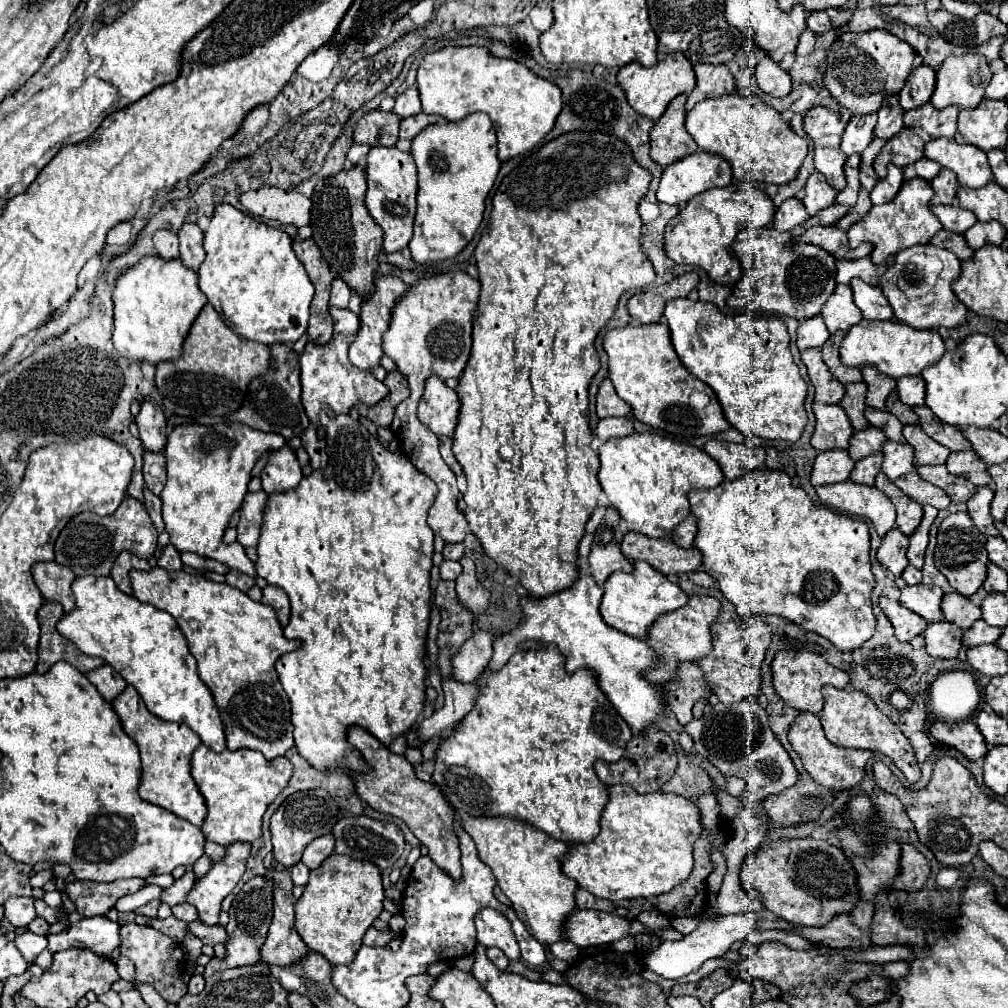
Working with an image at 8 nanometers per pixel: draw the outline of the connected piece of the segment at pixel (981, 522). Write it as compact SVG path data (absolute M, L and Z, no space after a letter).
M979 486L975 490L975 494L969 498L967 502L967 512L973 518L973 524L979 532L987 534L987 536L995 536L999 534L995 524L993 524L993 516L989 512L991 508L991 500L993 500L993 490L989 486Z

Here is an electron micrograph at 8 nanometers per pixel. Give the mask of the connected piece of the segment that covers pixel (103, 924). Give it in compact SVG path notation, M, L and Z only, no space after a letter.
M91 916L79 922L73 922L67 930L59 934L49 934L49 950L59 952L63 948L89 948L99 956L111 956L119 948L119 922L111 922L107 916Z

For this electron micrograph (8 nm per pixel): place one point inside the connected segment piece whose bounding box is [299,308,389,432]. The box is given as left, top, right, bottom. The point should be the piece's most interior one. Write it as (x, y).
(327, 376)

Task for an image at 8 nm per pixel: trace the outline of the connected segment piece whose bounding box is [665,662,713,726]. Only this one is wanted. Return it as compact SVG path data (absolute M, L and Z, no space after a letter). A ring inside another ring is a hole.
M683 662L679 666L677 682L667 682L665 692L667 692L669 708L673 710L679 724L683 726L689 724L689 720L693 718L691 714L693 704L707 700L713 694L699 664L693 664L693 662Z

